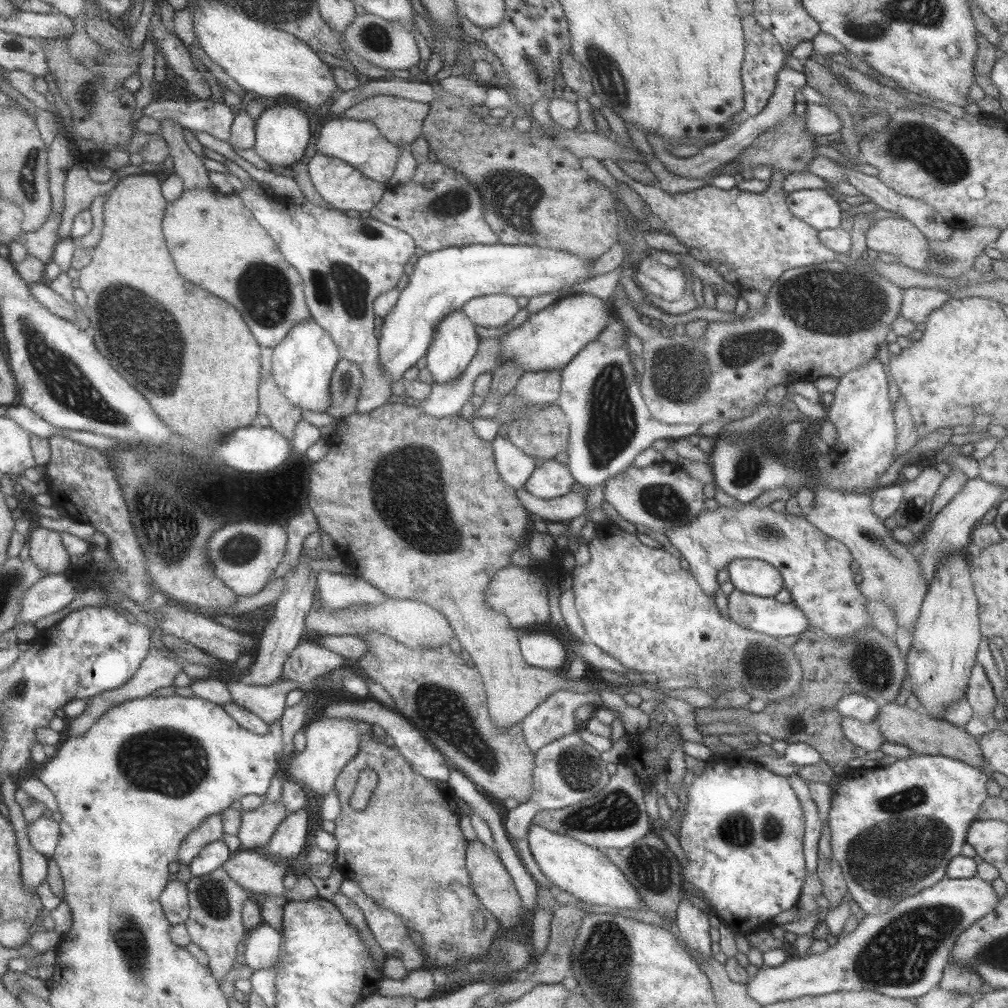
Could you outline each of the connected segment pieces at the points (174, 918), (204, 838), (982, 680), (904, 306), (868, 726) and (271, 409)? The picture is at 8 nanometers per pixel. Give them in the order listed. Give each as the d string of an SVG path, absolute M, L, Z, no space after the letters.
M169 880L158 896L164 917L170 925L181 924L188 917L188 890L179 880Z
M212 815L200 822L192 831L189 831L180 842L177 860L189 865L192 858L209 842L219 840L222 835L222 822L220 815Z
M973 663L964 697L970 704L972 714L975 716L992 714L993 710L995 710L997 700L994 697L992 686L989 684L986 674L979 663Z
M903 289L900 316L915 325L925 323L925 320L929 317L929 313L933 312L935 308L939 308L947 300L949 300L949 293L945 293L943 289Z
M840 716L840 726L843 737L849 740L855 747L859 747L867 752L879 750L885 743L881 737L876 724L871 721L863 722L846 716Z
M270 375L260 380L257 393L259 412L269 419L270 427L274 431L291 442L295 425L302 420L302 408L281 396Z

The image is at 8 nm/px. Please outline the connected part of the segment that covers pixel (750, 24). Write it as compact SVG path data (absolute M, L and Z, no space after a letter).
M740 13L740 23L744 38L744 56L740 75L743 85L743 112L745 116L755 116L767 104L774 89L776 72L784 66L786 52L777 44L776 38L766 31L752 14Z

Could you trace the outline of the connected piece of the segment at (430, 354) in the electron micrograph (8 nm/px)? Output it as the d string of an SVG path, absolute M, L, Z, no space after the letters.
M460 309L449 312L434 329L431 342L425 351L426 368L435 384L449 384L458 379L467 368L478 347L480 338L475 334L475 326Z

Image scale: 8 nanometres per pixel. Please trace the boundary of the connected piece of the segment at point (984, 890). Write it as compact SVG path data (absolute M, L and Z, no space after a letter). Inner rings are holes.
M977 875L969 879L941 878L930 888L903 898L881 914L865 915L851 933L840 935L835 945L827 947L823 953L810 954L805 958L788 958L779 966L760 967L744 984L746 995L761 1007L801 996L819 996L837 991L870 990L896 999L923 996L940 981L942 970L948 963L950 948L957 936L976 920L992 912L997 903L998 896L990 882L981 880Z

